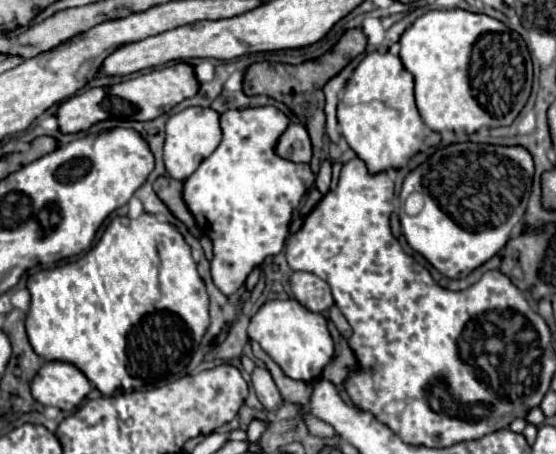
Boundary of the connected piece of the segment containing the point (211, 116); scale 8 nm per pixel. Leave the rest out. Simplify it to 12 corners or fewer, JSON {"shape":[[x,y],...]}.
{"shape":[[187,107],[167,121],[165,167],[185,181],[221,143],[219,113]]}

